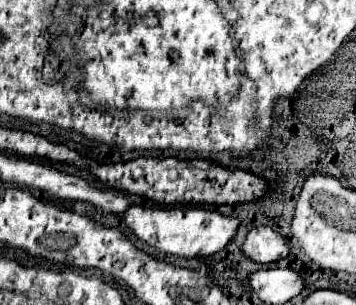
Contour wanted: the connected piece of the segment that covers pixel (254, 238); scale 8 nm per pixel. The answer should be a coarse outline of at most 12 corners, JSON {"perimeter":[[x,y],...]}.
{"perimeter":[[249,231],[243,251],[253,261],[285,259],[291,249],[277,231]]}

